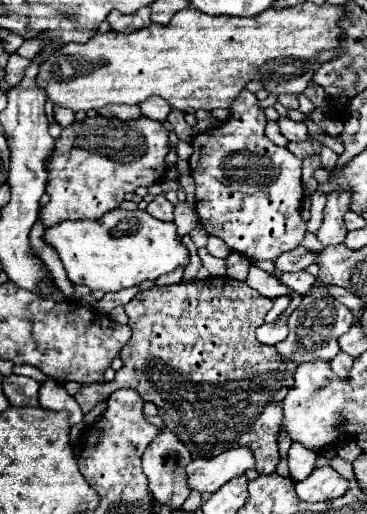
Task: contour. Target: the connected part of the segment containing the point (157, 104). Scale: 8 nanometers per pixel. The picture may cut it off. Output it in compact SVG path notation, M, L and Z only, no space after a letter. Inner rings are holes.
M150 96L150 100L140 104L140 110L142 110L142 116L158 120L158 122L164 122L172 108L170 108L170 104L166 100L162 100L158 96Z

